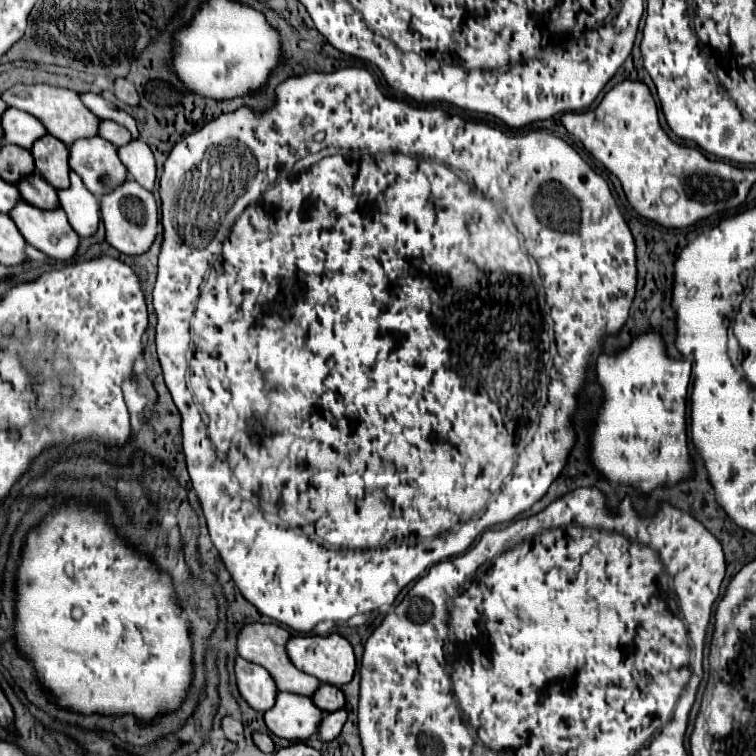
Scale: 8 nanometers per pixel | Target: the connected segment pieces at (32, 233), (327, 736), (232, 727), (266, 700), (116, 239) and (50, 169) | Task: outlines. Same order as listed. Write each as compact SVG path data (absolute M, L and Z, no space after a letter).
M20 201L20 205L16 205L16 209L12 209L8 215L12 217L14 225L20 227L26 243L40 249L48 257L66 261L76 253L80 237L74 233L66 213L60 207L42 211L26 201Z
M338 709L338 711L332 711L332 713L324 713L316 735L322 741L332 741L332 739L338 737L344 721L346 721L346 711L344 709Z
M230 715L222 717L220 721L220 727L224 731L224 737L228 741L234 741L234 743L242 743L244 741L244 729L242 729L242 723Z
M236 657L234 675L240 695L252 709L264 713L274 705L278 689L264 667L254 665L242 657Z
M130 179L100 199L100 213L106 227L106 241L112 247L124 255L142 255L150 249L158 233L158 205L150 191Z
M44 135L34 141L30 153L34 157L36 171L44 179L48 179L50 185L54 185L56 189L66 189L70 185L68 147L62 141L58 141L52 135Z

